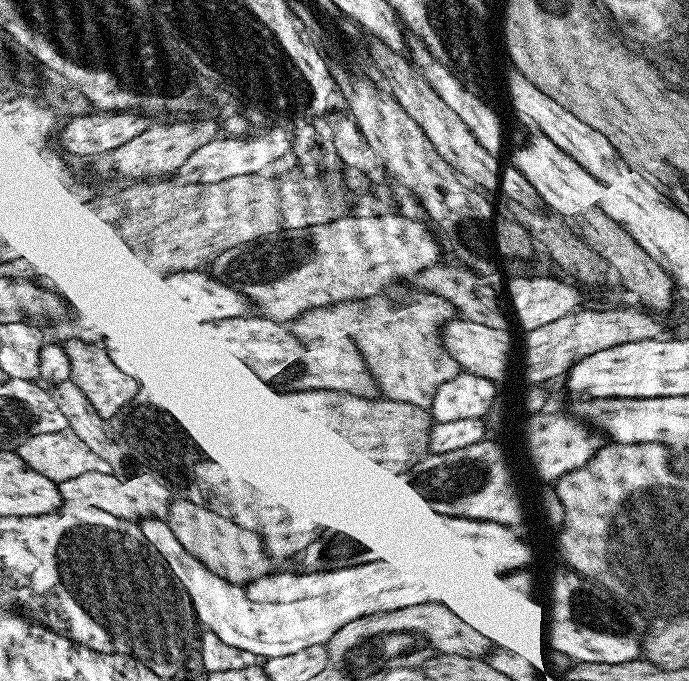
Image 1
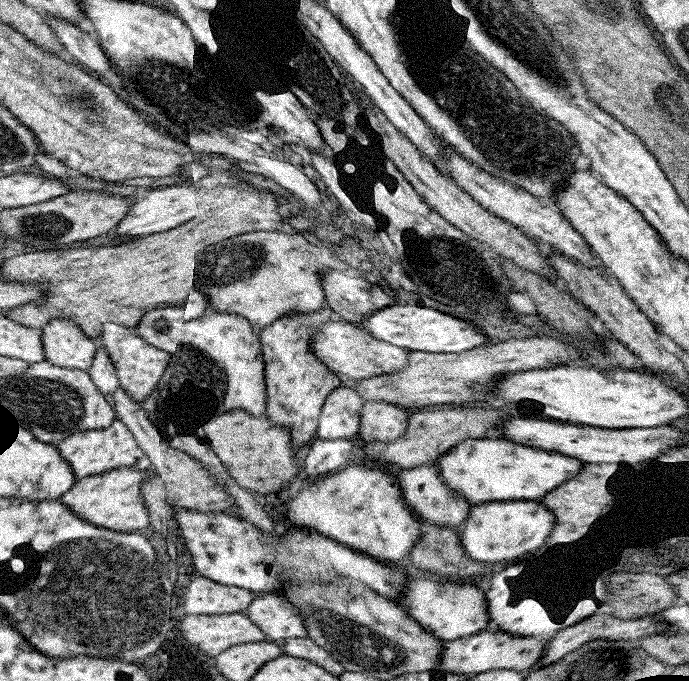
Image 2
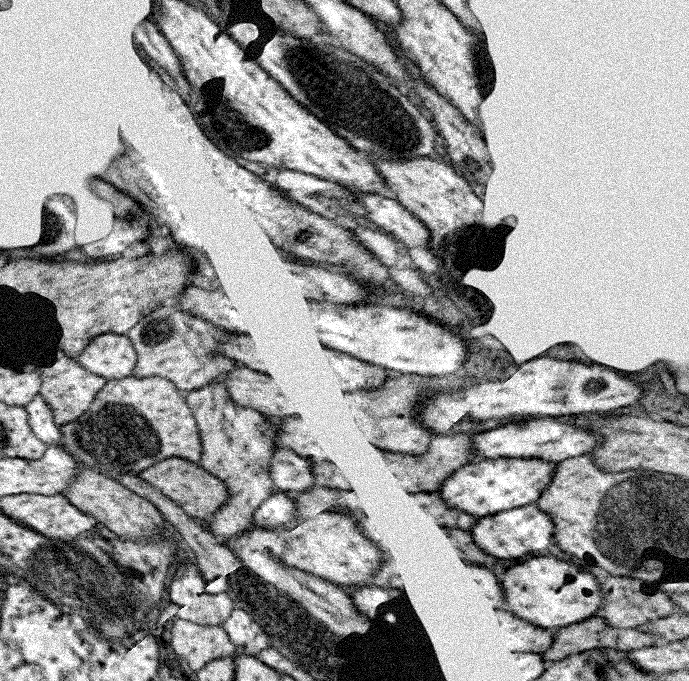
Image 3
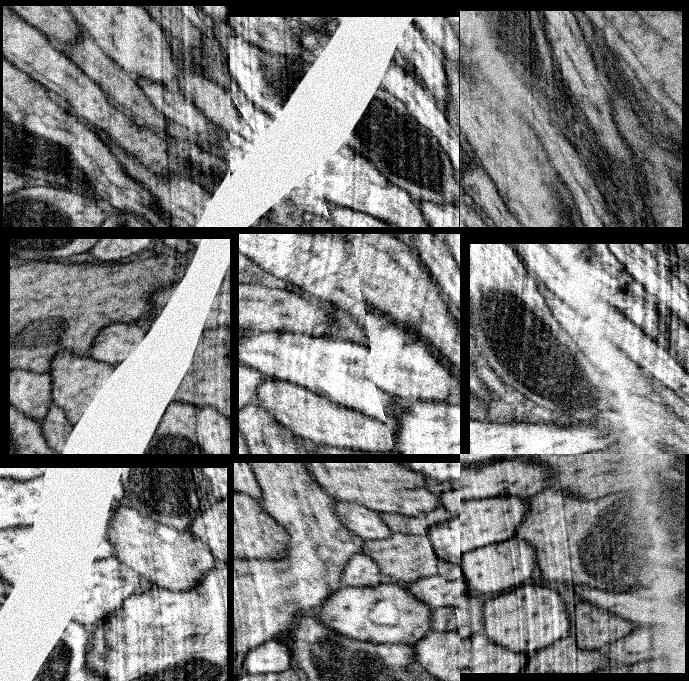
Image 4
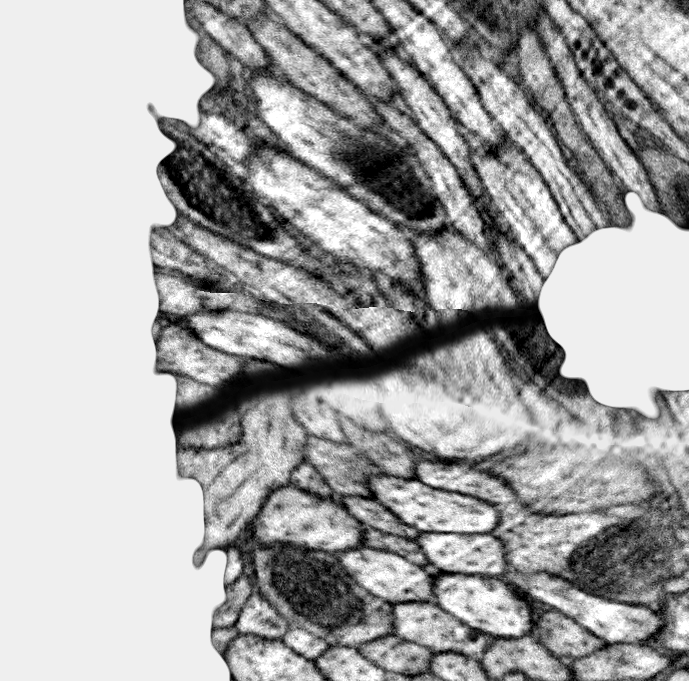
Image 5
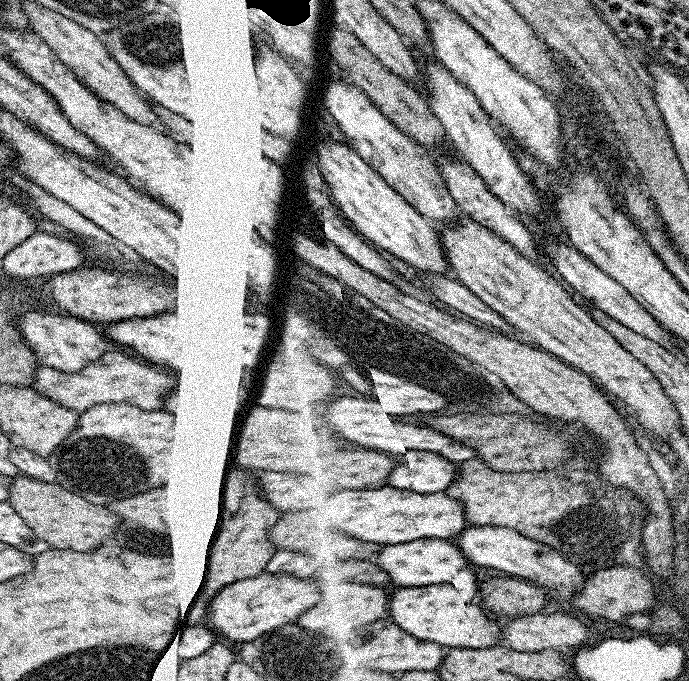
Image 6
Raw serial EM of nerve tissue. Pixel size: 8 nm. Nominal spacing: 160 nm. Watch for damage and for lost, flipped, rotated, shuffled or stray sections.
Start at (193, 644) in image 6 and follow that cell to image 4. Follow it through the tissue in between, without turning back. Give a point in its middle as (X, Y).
(268, 658)

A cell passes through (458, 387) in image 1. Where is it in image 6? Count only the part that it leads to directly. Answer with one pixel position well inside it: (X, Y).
(291, 492)

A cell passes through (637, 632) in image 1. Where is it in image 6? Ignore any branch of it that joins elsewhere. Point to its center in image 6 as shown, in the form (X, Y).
(441, 614)

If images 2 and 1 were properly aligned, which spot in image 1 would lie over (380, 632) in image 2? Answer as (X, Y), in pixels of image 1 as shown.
(383, 630)

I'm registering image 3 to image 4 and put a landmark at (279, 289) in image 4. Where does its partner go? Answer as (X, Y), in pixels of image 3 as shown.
(205, 284)

